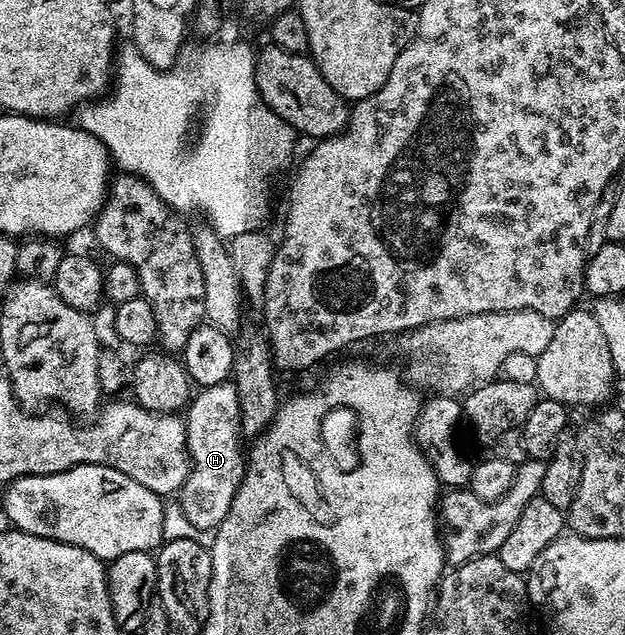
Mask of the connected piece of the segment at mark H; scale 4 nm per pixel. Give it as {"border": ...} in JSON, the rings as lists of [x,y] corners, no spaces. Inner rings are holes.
{"border":[[[230,381],[200,388],[190,398],[183,418],[189,446],[189,472],[187,481],[181,486],[179,502],[192,525],[203,530],[216,529],[227,513],[231,513],[231,501],[235,501],[247,462],[243,447],[241,451],[243,436],[235,383]]]}

